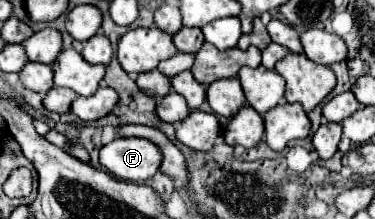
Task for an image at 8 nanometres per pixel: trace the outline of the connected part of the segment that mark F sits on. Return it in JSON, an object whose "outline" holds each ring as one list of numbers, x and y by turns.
{"outline":[[116,138,100,150,100,164,120,180,144,182,160,168,160,150,144,138]]}

